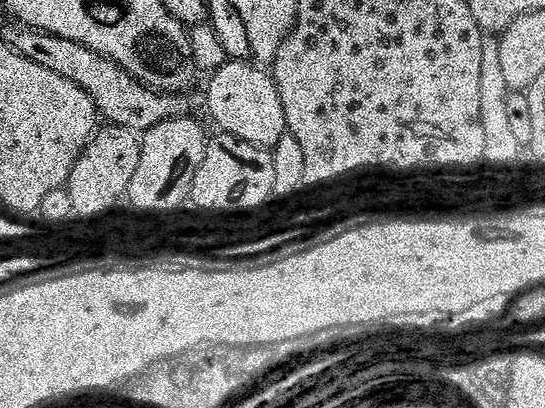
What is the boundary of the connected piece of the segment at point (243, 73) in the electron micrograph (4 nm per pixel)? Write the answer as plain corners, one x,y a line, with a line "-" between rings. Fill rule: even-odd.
226,60
224,64
225,66
209,81
209,113
213,116
214,123
221,128
218,130
222,134
237,137
243,143
251,143
260,149
272,151
275,143
279,143
281,136
287,132
285,112
283,111
283,103
279,99
277,84
273,82
272,76
266,70
265,73
261,70
264,68
258,67
248,60

